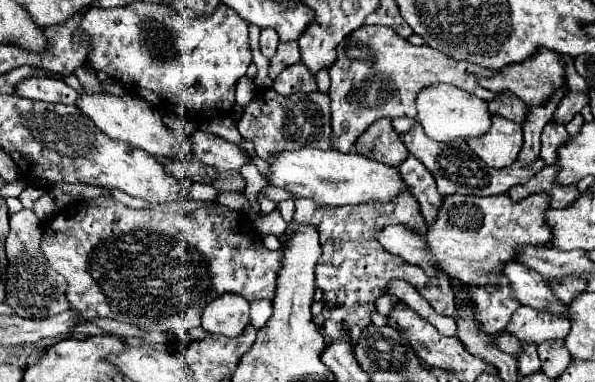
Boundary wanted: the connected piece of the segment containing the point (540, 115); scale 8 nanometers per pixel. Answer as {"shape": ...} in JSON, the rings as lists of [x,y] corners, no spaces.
{"shape":[[[558,89],[554,93],[554,97],[546,103],[546,105],[540,105],[540,107],[532,107],[530,113],[528,113],[528,119],[526,123],[522,125],[524,129],[524,147],[518,155],[518,161],[528,165],[530,161],[536,161],[536,157],[540,157],[540,135],[542,135],[542,129],[544,125],[552,119],[552,113],[556,109],[556,105],[560,103],[560,99],[566,95],[564,89]]]}

